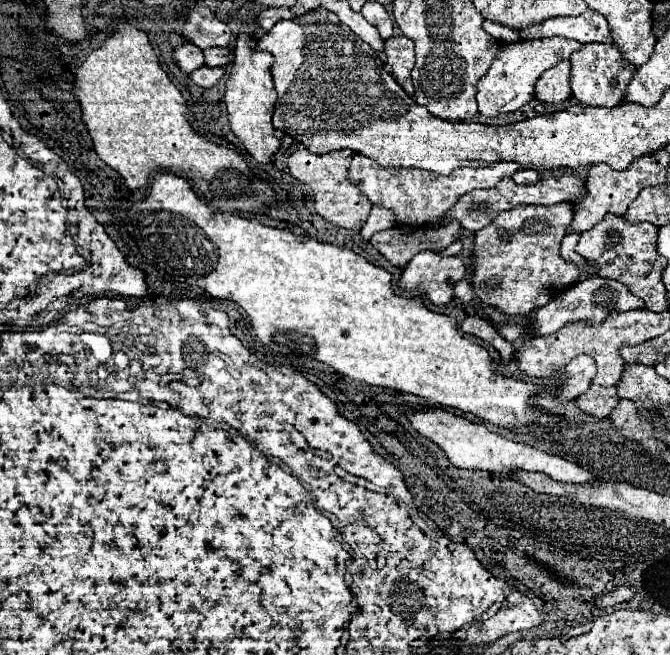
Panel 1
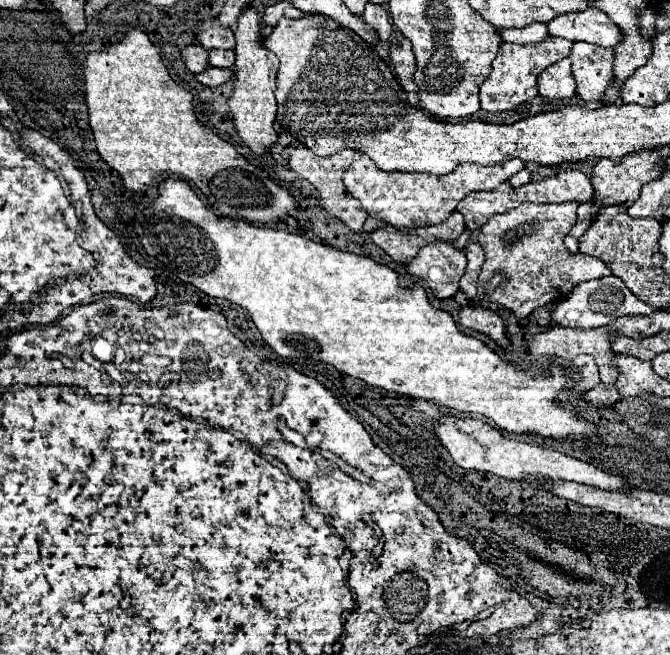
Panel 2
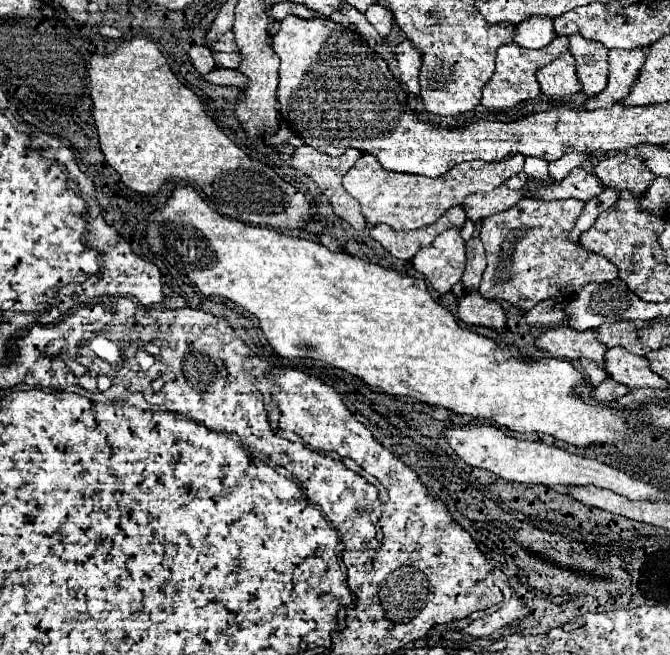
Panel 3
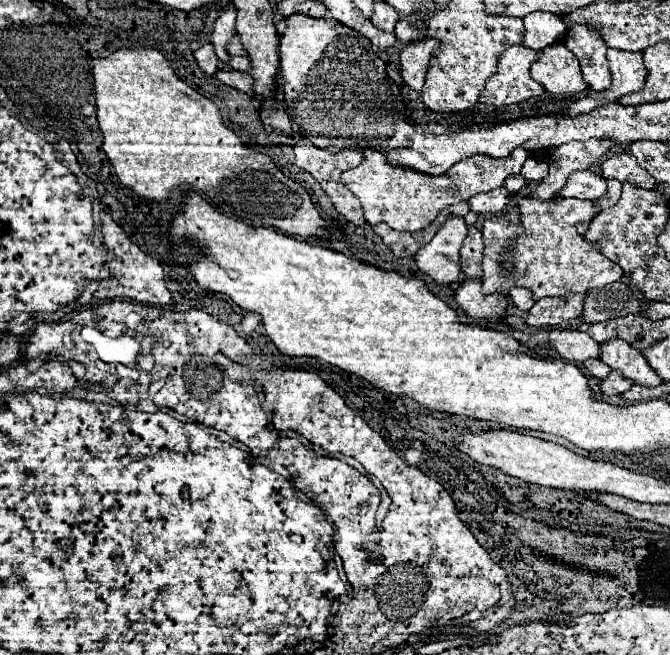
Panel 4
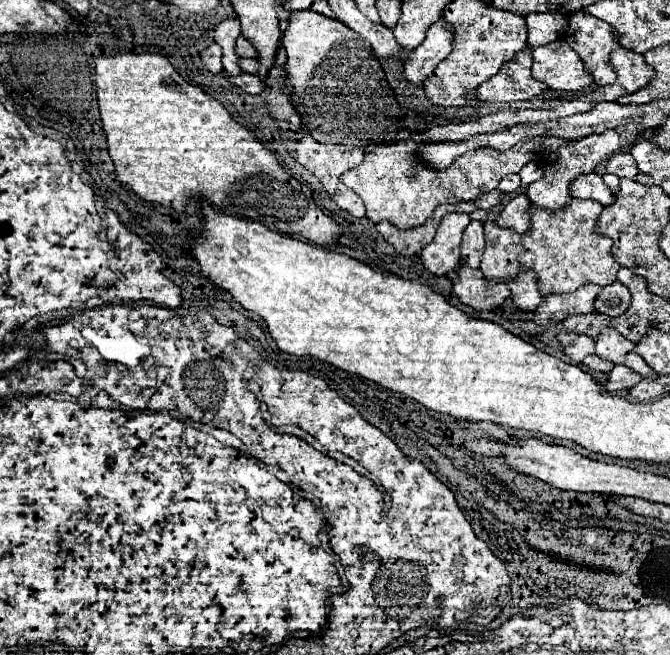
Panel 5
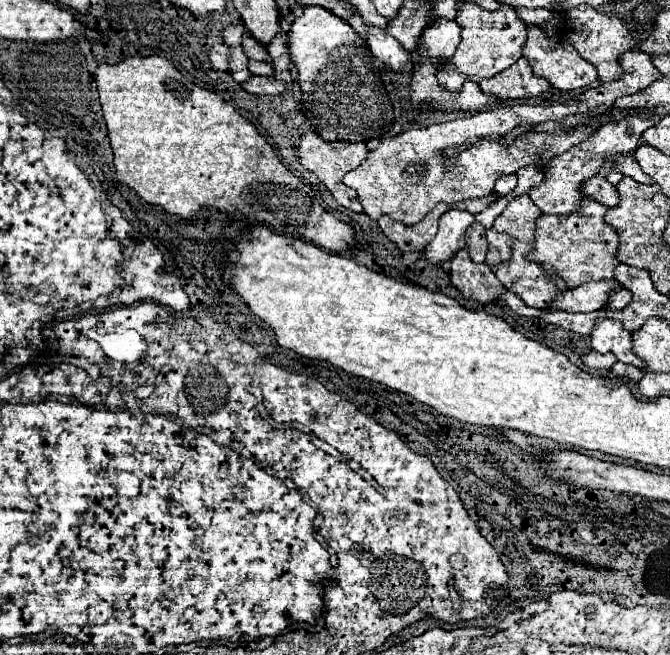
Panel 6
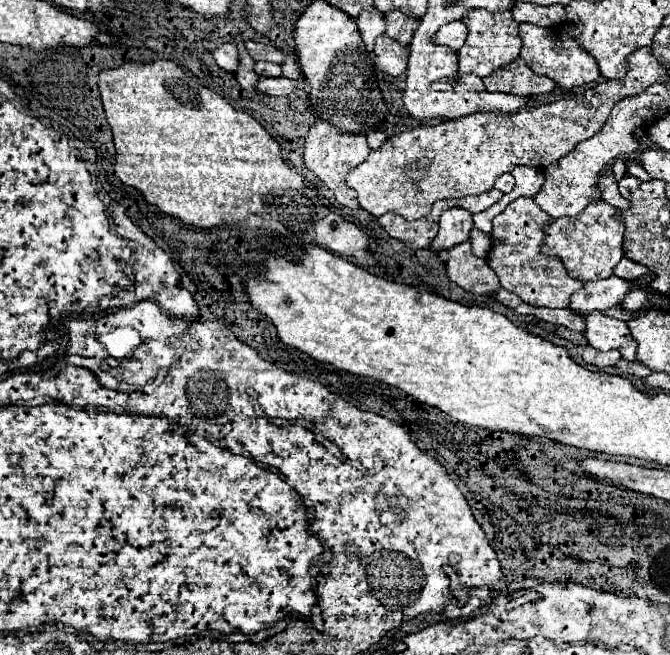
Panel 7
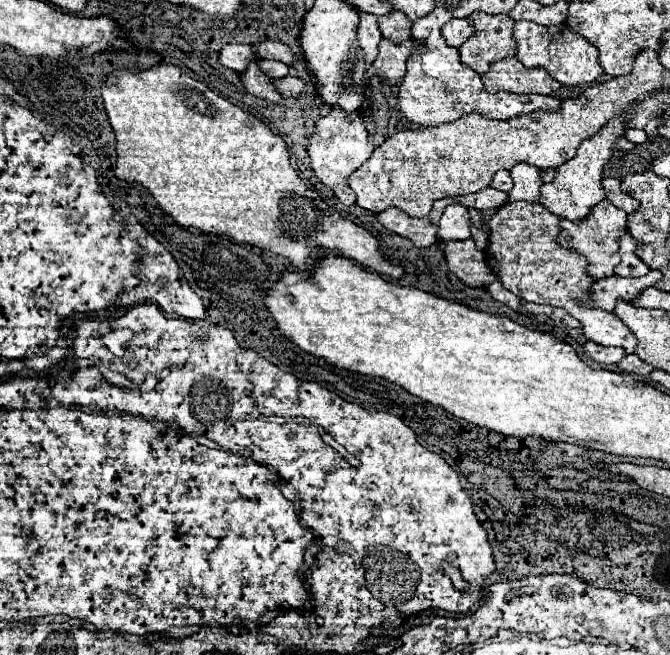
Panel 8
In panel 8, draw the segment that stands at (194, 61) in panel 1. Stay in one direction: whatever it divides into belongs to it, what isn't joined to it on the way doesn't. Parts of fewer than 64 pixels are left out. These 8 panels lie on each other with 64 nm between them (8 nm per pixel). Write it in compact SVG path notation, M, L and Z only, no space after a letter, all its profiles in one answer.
M226 44L220 52L218 52L218 60L222 66L234 70L234 72L244 72L248 68L248 64L252 60L258 60L252 52L252 46L244 46L244 44Z

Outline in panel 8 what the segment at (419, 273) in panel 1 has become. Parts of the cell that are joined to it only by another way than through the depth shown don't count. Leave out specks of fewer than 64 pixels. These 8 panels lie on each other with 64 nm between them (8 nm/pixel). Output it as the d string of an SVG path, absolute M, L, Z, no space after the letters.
M450 204L446 206L440 222L438 222L438 240L466 240L470 238L470 216L468 208L462 204Z

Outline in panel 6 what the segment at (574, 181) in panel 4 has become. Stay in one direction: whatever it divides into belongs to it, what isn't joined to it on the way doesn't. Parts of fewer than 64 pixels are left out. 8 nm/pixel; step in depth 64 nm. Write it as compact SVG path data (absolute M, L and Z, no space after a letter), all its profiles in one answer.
M600 174L592 176L590 180L586 180L586 184L582 184L580 192L584 192L586 198L592 198L604 206L616 206L618 204L618 192L616 188Z

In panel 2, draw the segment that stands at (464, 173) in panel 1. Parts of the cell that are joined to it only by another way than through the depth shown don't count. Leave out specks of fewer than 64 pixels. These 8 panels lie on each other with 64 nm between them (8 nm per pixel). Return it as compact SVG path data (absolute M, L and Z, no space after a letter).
M356 152L354 164L344 172L344 186L362 202L368 214L376 214L384 218L394 228L416 228L416 226L432 226L440 224L456 204L478 190L492 190L498 184L506 182L510 176L524 168L522 160L508 160L494 166L480 164L460 164L446 176L432 174L402 174L402 172L384 172L380 170L368 156Z

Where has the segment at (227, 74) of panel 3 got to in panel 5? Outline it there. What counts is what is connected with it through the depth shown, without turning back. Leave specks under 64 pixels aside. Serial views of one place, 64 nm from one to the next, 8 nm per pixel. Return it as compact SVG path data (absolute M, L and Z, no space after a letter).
M236 74L236 76L228 76L230 84L242 88L248 94L260 94L266 90L264 80L260 80L256 74Z

